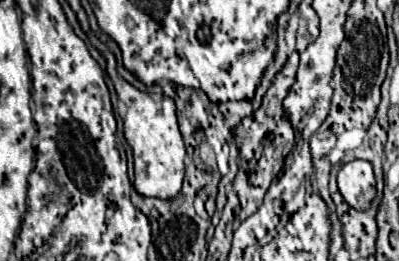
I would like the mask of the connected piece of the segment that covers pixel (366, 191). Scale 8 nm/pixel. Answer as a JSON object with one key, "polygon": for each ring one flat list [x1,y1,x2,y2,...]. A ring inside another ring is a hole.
{"polygon":[[365,160,345,164,337,174,337,184,345,202,355,210,367,210,375,198,373,166]]}

